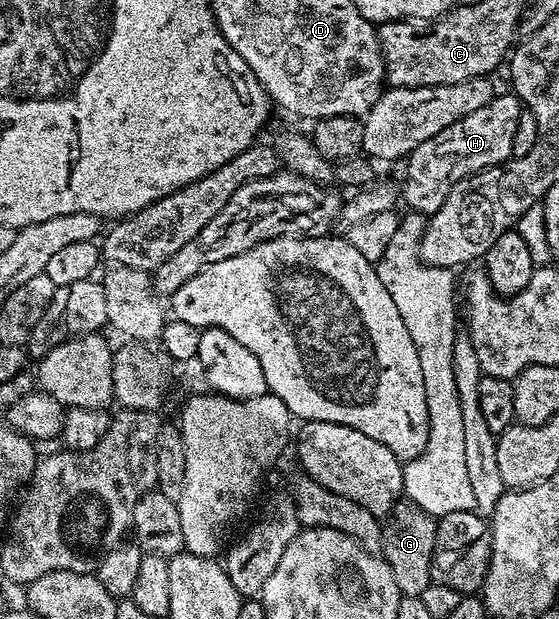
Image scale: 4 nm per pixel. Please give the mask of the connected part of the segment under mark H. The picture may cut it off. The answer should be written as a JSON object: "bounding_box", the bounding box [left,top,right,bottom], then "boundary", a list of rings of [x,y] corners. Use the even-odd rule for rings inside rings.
{"bounding_box":[402,94,522,214],"boundary":[[[515,94],[507,95],[493,95],[491,102],[482,106],[482,110],[474,110],[474,114],[454,122],[454,126],[422,142],[422,146],[415,148],[403,161],[402,200],[409,204],[408,208],[413,213],[431,214],[438,211],[442,202],[446,202],[446,194],[450,194],[459,180],[502,164],[512,156],[514,129],[518,126],[522,105]]]}

